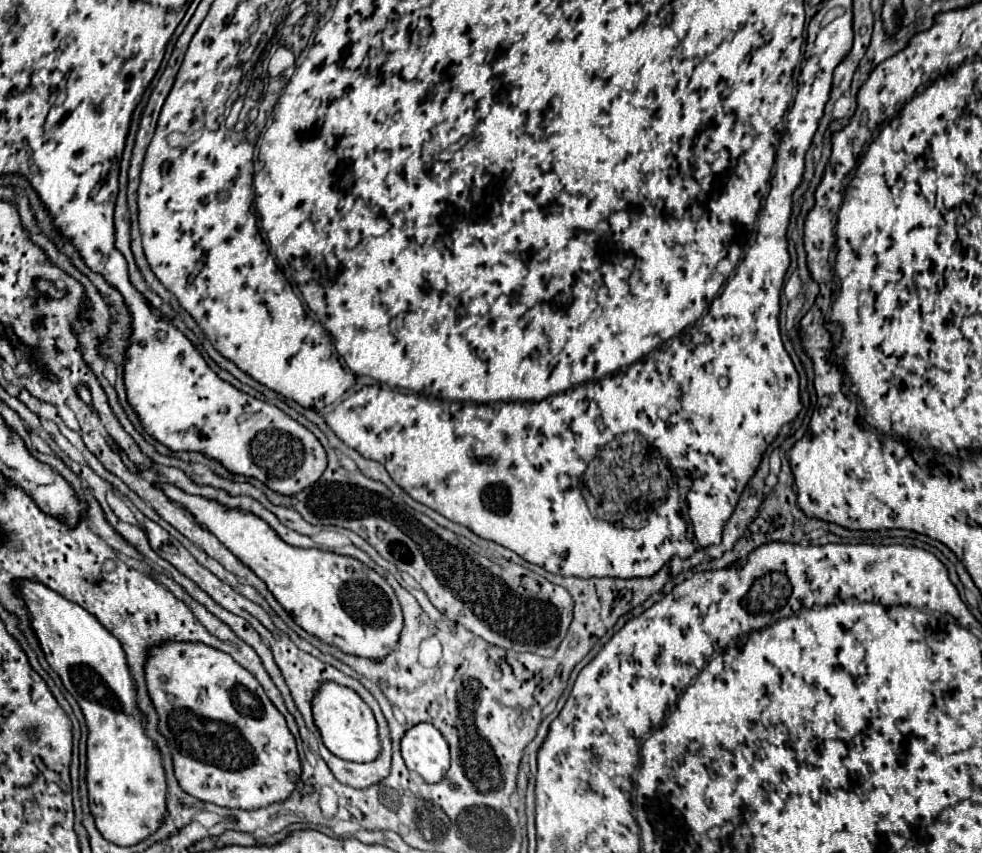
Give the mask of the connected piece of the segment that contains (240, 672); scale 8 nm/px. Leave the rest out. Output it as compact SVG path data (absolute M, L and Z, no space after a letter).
M159 642L147 652L145 684L159 714L159 732L171 746L175 778L187 794L225 808L257 810L285 800L295 790L301 774L295 738L257 678L239 666L229 654L201 642Z

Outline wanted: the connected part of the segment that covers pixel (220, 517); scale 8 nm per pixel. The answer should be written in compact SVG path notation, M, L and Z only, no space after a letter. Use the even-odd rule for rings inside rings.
M159 482L159 490L173 502L187 506L195 514L195 522L207 530L219 530L219 542L267 584L275 600L305 632L337 646L345 654L371 660L379 660L395 648L403 628L403 614L393 588L373 568L335 552L295 548L283 542L263 518L245 510L227 510L227 506L213 498L187 494L167 482Z

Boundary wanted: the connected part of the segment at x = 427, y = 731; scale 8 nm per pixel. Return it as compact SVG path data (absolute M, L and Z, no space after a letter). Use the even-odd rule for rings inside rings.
M419 722L403 734L403 738L401 738L401 756L403 756L409 770L421 774L425 778L425 782L431 782L431 784L439 782L445 776L447 768L449 768L449 744L441 736L441 732L429 722Z

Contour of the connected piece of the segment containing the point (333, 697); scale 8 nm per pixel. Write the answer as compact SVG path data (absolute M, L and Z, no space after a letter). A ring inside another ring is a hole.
M321 682L319 690L315 690L313 694L311 710L315 726L321 732L321 740L331 754L351 762L371 762L377 758L379 754L377 722L371 708L359 698L355 690L339 686L337 682Z

